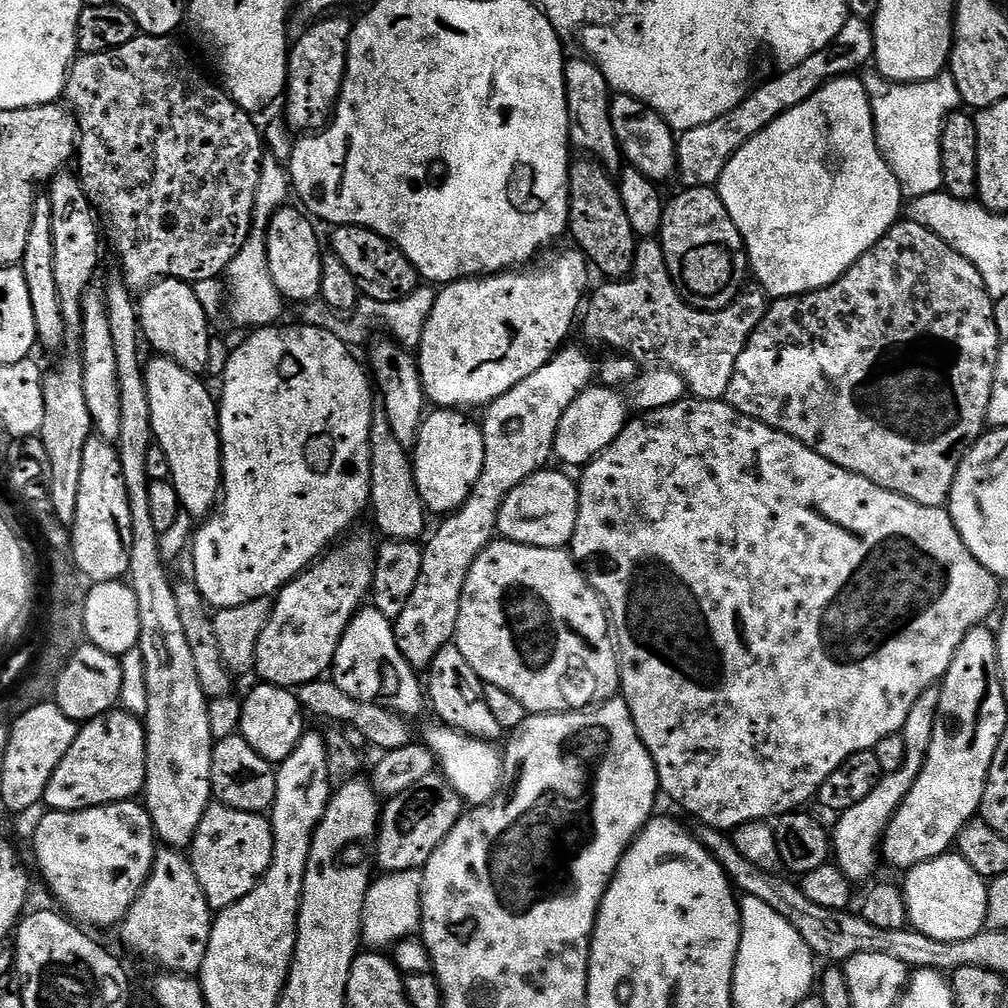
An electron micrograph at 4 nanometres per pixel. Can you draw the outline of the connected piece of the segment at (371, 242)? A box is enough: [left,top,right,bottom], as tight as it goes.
[331,224,422,303]

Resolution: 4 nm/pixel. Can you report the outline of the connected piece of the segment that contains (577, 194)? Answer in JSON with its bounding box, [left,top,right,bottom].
[568,158,638,282]

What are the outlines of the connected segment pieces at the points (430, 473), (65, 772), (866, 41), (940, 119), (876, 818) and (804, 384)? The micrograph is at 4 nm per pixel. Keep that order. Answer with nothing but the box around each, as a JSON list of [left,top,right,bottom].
[[414,408,484,514],[43,710,148,812],[676,15,876,188],[863,70,962,197],[830,686,940,882],[726,218,1002,507]]

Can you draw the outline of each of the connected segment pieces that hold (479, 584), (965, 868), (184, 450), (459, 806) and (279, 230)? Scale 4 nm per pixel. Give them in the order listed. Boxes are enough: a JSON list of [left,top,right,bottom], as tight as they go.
[[454,538,620,714],[902,854,988,942],[144,358,224,518],[374,774,466,873],[265,207,322,302]]

